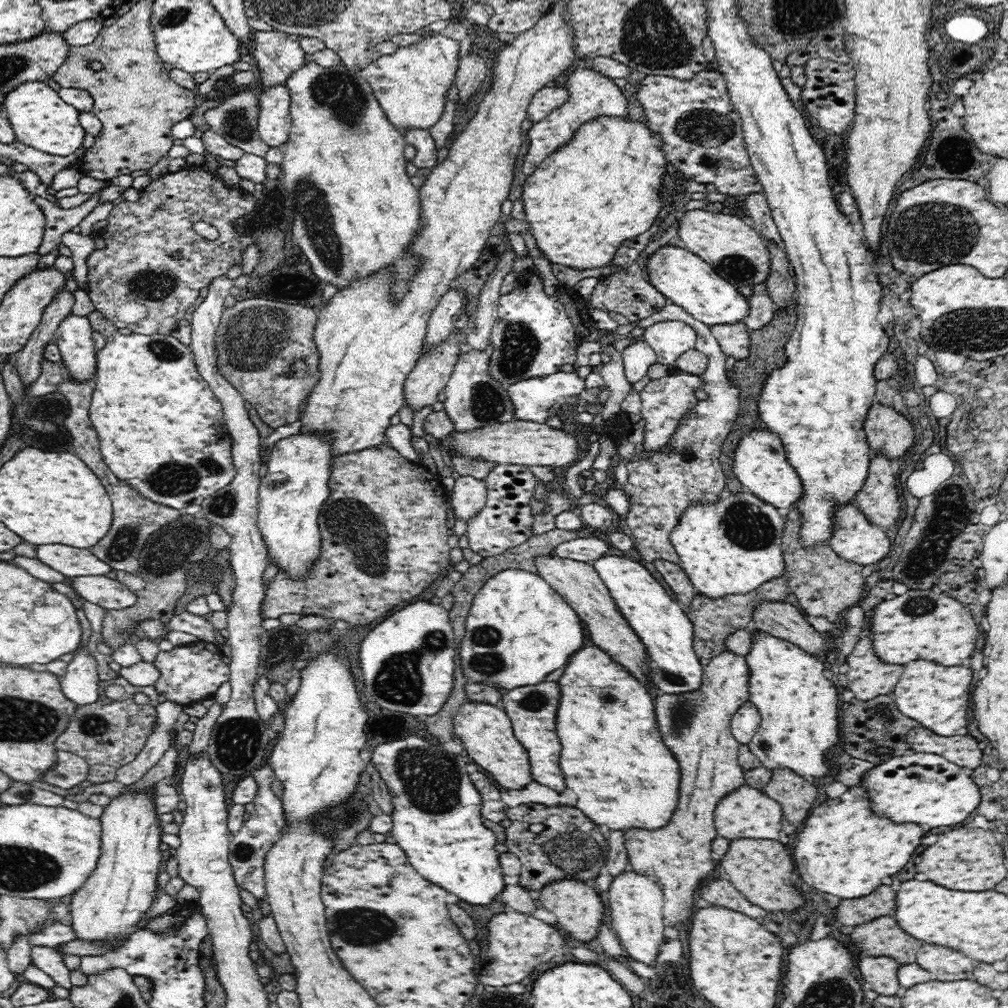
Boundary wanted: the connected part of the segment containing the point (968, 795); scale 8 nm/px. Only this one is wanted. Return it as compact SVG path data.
M914 753L907 756L888 758L867 770L861 776L859 784L864 786L866 794L868 794L868 800L872 804L870 808L878 816L886 816L896 824L914 822L914 824L920 824L924 830L938 828L938 826L960 824L962 820L966 820L978 808L978 802L981 801L979 786L972 780L972 777L966 775L961 766L934 753Z

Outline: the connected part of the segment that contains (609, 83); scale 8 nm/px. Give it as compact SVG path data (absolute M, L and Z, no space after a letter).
M590 68L572 69L565 81L565 89L569 92L566 102L558 105L546 118L533 123L526 132L530 140L527 154L524 156L522 172L529 177L540 163L557 148L569 143L577 128L581 124L591 121L596 117L606 115L628 118L628 102L623 91L614 83L613 79L602 75L600 71Z

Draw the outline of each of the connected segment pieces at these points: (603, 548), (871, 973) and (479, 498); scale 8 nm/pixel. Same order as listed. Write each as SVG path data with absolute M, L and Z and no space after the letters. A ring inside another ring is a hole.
M594 534L587 538L576 537L576 540L564 542L554 550L553 554L588 563L601 557L609 550L609 547L606 537Z
M866 956L858 962L858 966L866 984L870 984L874 992L884 996L896 995L896 990L899 988L898 980L896 980L898 962L886 956Z
M461 476L456 479L452 491L450 511L454 512L455 519L468 522L486 504L487 486L484 480Z

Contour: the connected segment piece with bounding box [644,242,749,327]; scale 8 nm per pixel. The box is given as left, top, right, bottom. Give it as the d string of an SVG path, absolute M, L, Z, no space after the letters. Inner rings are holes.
M664 245L645 260L646 279L660 294L670 298L674 304L682 307L696 320L709 327L715 324L730 324L744 321L749 304L747 298L738 289L714 272L714 269L702 257L686 249L683 245Z

